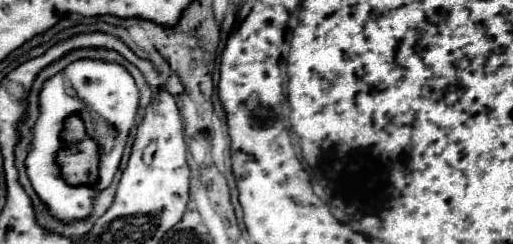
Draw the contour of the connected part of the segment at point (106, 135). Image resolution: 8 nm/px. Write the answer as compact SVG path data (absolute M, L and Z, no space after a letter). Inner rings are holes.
M77 59L43 83L39 91L39 119L31 127L33 141L25 159L25 171L35 193L49 207L55 219L79 221L79 219L87 219L93 213L95 195L101 189L109 187L109 183L113 181L113 175L119 169L119 161L121 161L129 131L135 123L137 107L139 107L139 89L135 85L135 79L119 63L101 61L101 59ZM71 113L79 113L89 129L89 135L95 141L99 141L103 163L101 163L101 179L97 183L97 189L87 185L71 187L59 177L59 169L55 163L57 149L63 147L59 133L63 129L63 119Z

